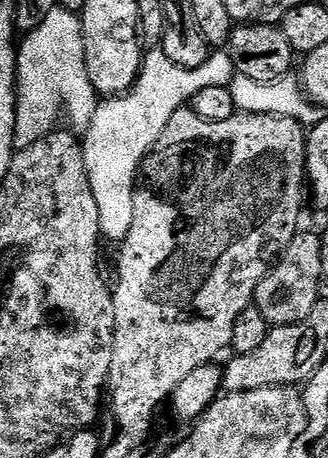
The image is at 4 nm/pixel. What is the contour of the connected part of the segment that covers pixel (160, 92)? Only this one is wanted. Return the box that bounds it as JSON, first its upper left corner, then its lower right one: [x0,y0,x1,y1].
[82,50,237,244]

